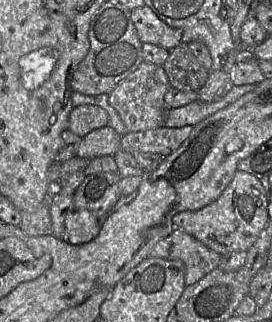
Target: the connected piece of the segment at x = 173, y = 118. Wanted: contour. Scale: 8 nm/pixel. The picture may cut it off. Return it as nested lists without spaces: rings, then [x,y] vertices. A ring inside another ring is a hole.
[[[256,85],[233,86],[222,99],[215,102],[205,103],[196,100],[185,106],[169,109],[165,113],[164,126],[168,128],[195,126],[217,111],[234,103],[244,94],[253,91]]]

